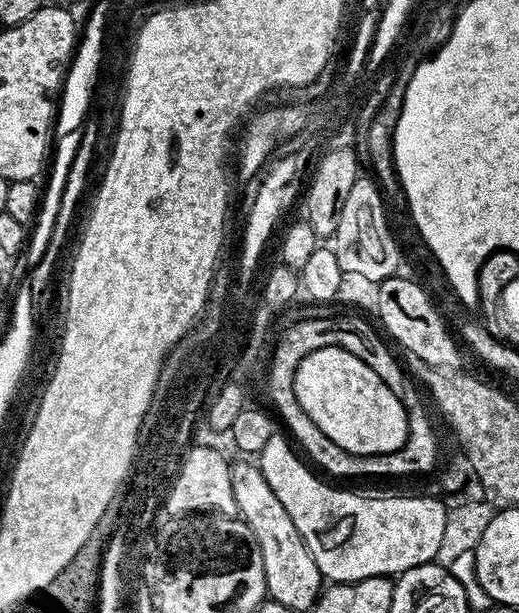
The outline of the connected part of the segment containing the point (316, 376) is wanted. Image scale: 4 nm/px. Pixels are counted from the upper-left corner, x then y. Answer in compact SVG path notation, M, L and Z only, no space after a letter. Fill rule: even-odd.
M338 346L312 350L298 364L294 376L294 392L303 412L339 448L355 455L389 454L404 448L408 440L408 412L401 399L389 387L388 381L380 378L359 356Z

